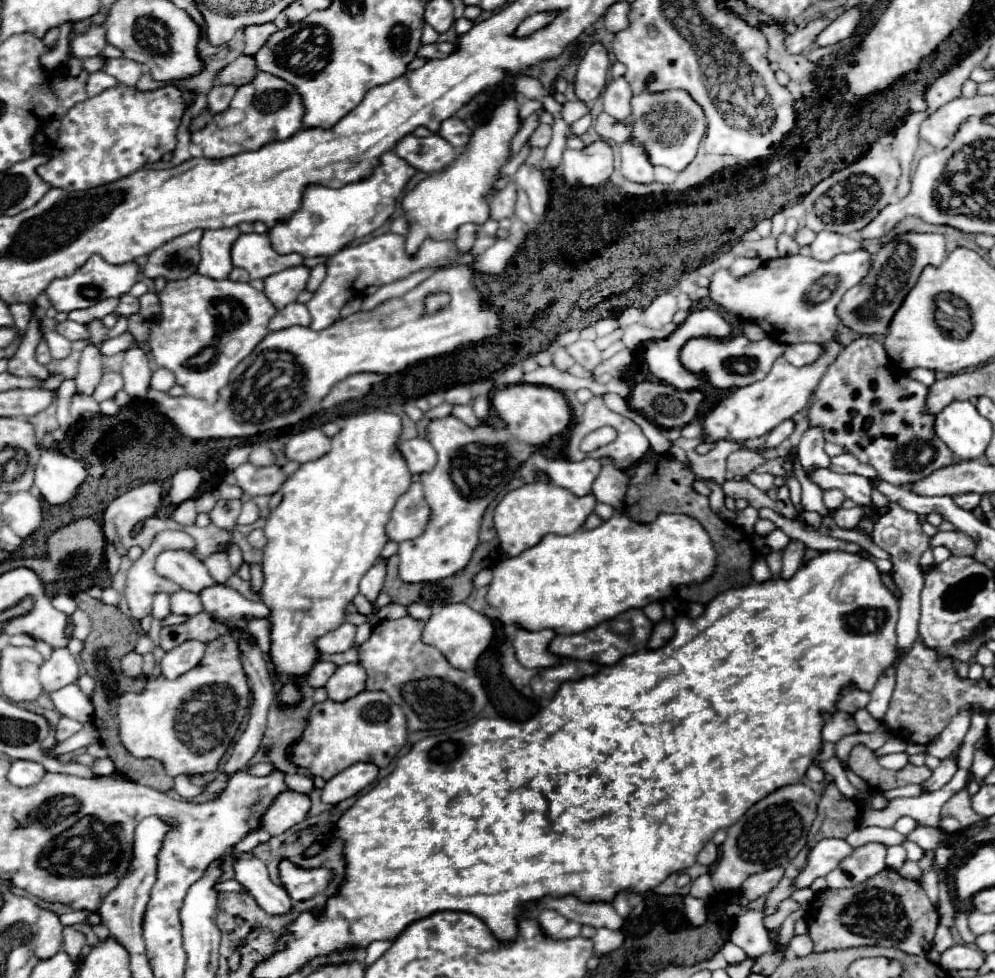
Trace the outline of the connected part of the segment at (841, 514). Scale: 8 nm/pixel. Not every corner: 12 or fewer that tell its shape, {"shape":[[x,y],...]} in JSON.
{"shape":[[838,508],[834,522],[840,528],[854,528],[868,508]]}

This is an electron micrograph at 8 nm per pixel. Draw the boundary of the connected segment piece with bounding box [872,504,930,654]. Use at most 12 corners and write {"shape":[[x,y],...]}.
{"shape":[[898,504],[880,516],[872,540],[892,556],[900,588],[898,652],[918,636],[930,546],[918,516]]}

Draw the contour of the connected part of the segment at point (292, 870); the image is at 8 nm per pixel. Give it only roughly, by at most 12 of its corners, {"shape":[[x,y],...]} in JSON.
{"shape":[[280,862],[292,900],[308,900],[328,886],[326,868],[302,870]]}

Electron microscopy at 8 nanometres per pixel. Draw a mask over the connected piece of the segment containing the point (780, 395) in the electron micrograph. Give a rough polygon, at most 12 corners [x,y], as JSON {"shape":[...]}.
{"shape":[[824,344],[806,366],[774,360],[768,376],[734,390],[704,416],[716,440],[768,434],[808,406],[844,346]]}

